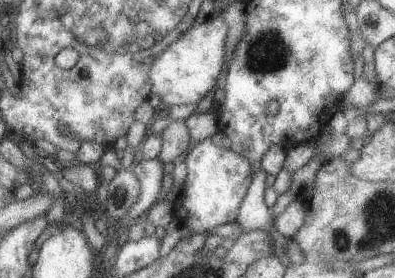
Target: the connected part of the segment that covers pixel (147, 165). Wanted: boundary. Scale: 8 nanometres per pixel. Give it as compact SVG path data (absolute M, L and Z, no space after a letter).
M154 158L140 160L135 164L131 164L128 168L138 180L139 192L130 211L122 219L117 220L118 224L121 225L122 232L132 219L145 215L152 204L159 199L160 182L164 177L162 165L163 163L158 158Z

